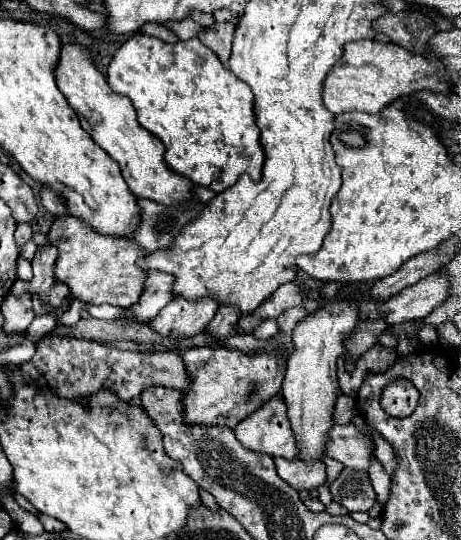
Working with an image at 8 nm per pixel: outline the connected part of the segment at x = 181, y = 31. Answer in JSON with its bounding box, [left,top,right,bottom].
[165,18,203,40]

